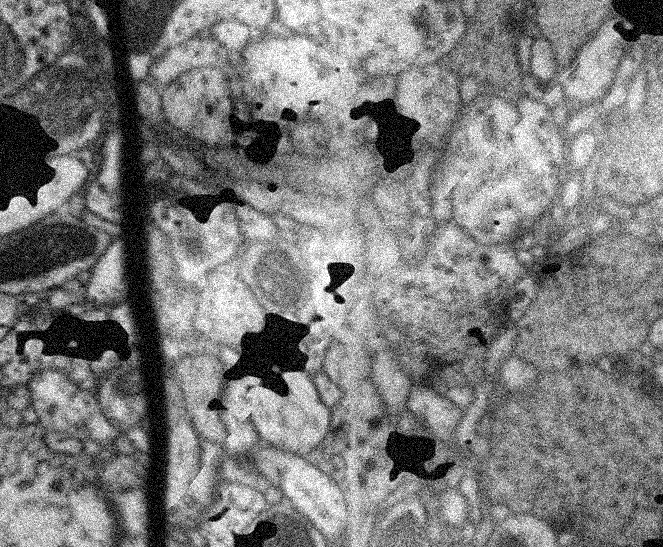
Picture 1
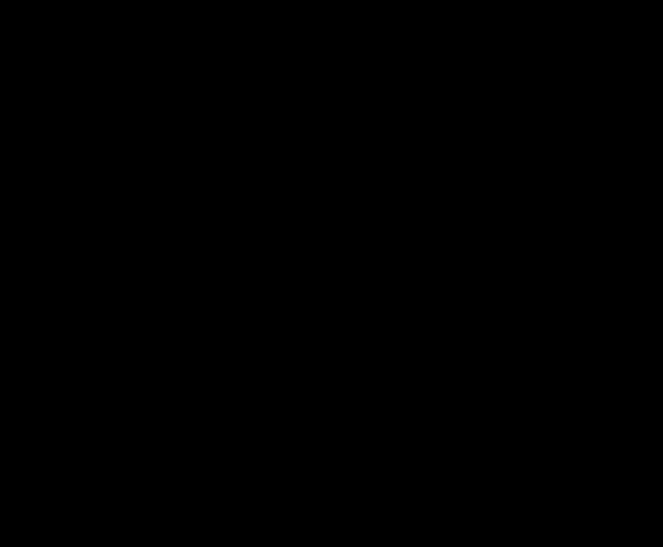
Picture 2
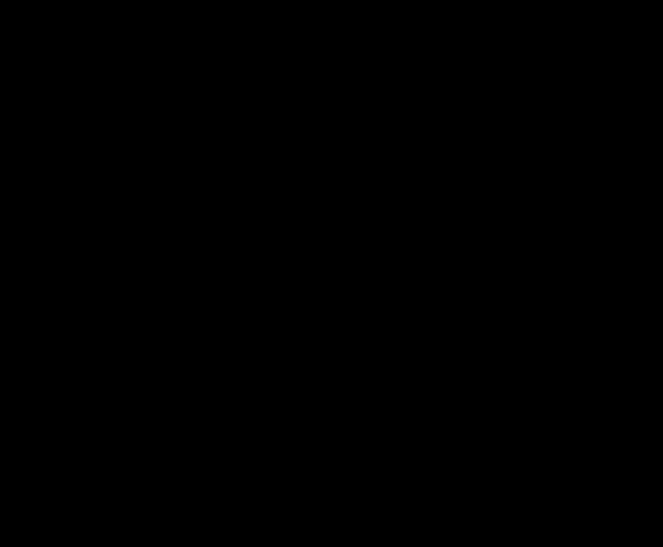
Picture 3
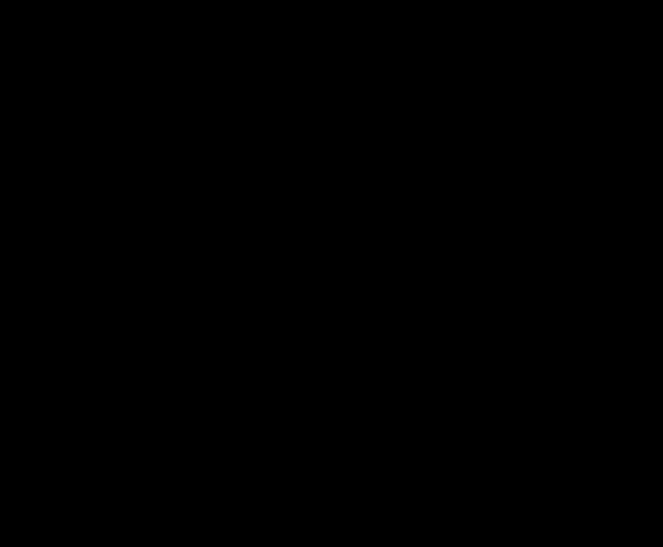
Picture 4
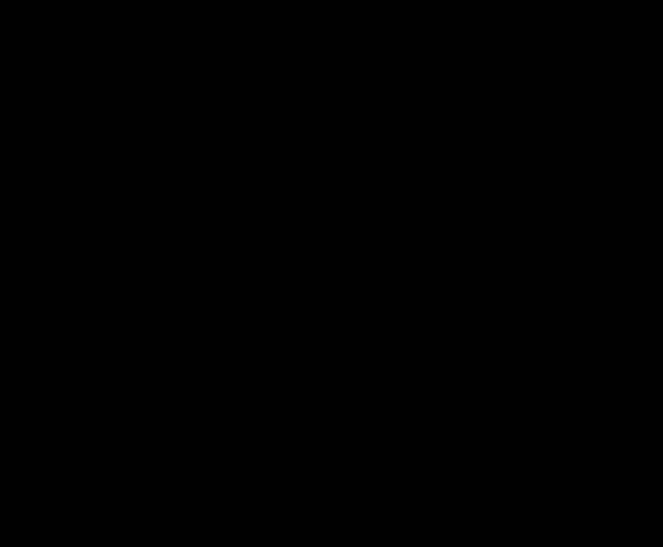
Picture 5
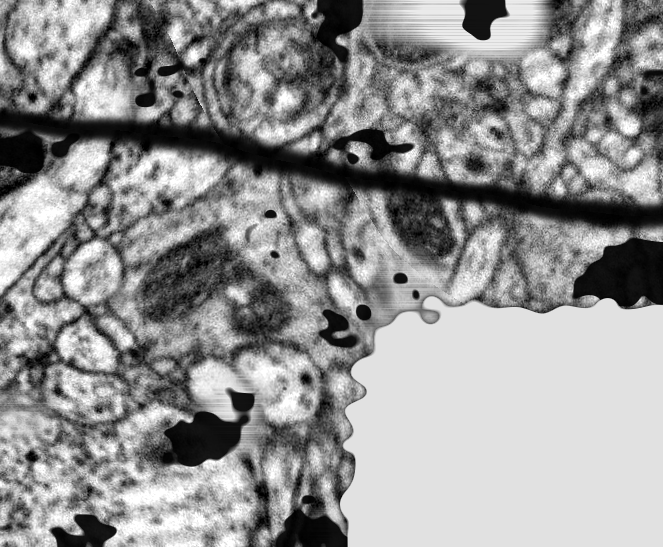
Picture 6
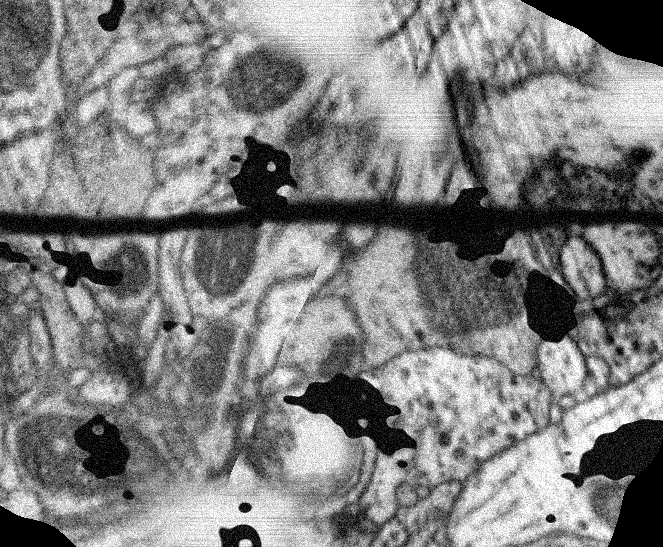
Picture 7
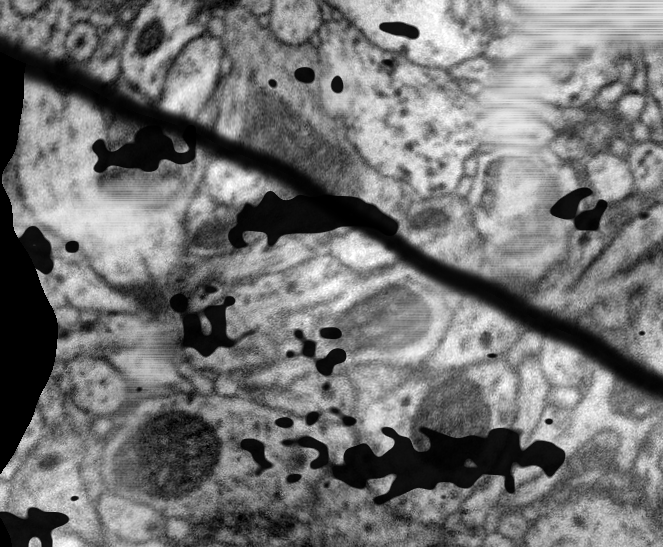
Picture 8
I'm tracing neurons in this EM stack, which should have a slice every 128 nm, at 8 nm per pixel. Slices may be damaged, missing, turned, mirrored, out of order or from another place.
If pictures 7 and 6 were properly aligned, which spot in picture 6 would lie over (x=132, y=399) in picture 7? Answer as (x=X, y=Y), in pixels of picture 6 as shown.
(x=432, y=84)

